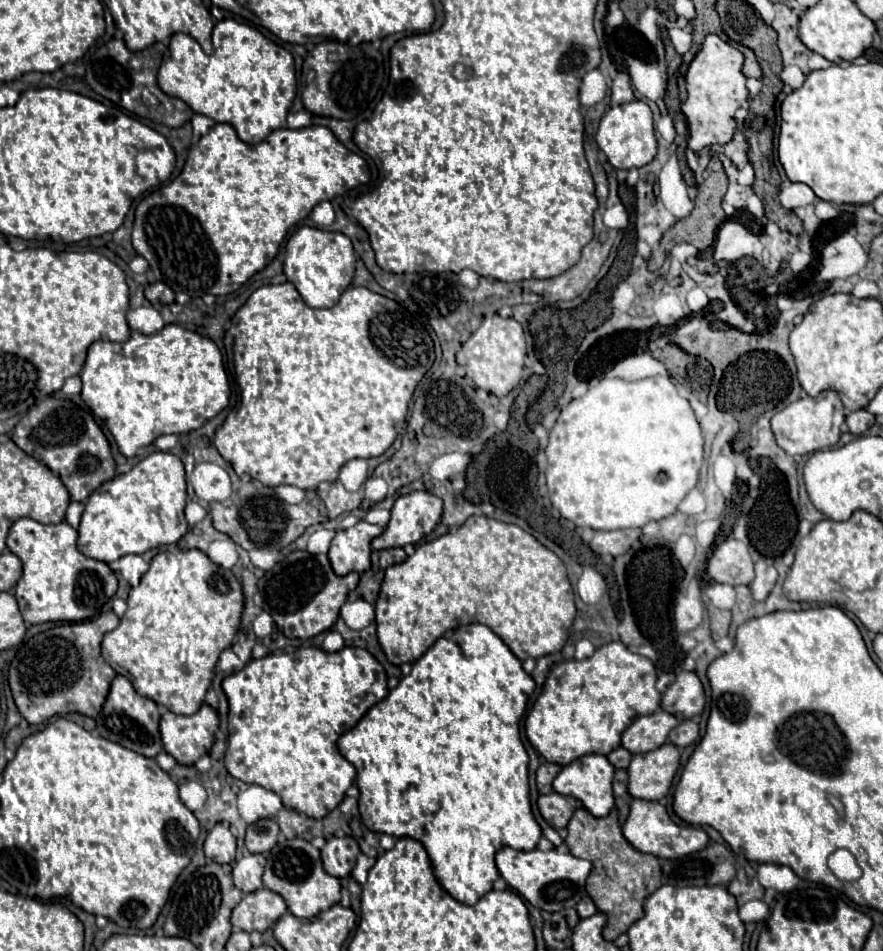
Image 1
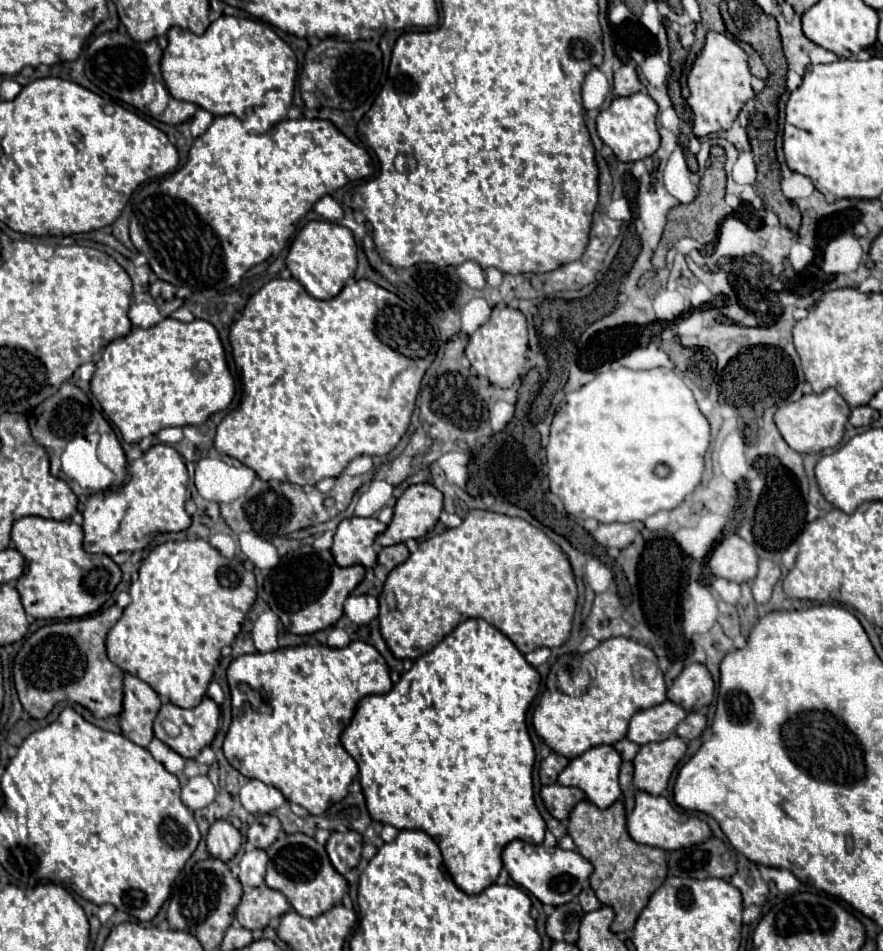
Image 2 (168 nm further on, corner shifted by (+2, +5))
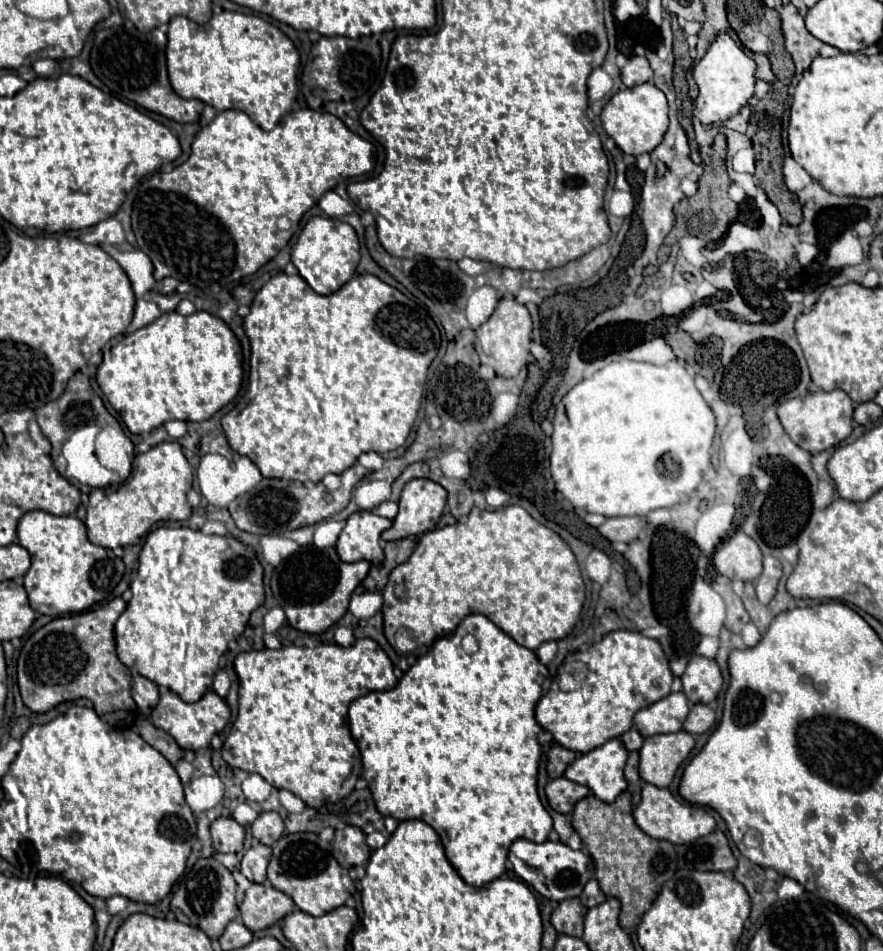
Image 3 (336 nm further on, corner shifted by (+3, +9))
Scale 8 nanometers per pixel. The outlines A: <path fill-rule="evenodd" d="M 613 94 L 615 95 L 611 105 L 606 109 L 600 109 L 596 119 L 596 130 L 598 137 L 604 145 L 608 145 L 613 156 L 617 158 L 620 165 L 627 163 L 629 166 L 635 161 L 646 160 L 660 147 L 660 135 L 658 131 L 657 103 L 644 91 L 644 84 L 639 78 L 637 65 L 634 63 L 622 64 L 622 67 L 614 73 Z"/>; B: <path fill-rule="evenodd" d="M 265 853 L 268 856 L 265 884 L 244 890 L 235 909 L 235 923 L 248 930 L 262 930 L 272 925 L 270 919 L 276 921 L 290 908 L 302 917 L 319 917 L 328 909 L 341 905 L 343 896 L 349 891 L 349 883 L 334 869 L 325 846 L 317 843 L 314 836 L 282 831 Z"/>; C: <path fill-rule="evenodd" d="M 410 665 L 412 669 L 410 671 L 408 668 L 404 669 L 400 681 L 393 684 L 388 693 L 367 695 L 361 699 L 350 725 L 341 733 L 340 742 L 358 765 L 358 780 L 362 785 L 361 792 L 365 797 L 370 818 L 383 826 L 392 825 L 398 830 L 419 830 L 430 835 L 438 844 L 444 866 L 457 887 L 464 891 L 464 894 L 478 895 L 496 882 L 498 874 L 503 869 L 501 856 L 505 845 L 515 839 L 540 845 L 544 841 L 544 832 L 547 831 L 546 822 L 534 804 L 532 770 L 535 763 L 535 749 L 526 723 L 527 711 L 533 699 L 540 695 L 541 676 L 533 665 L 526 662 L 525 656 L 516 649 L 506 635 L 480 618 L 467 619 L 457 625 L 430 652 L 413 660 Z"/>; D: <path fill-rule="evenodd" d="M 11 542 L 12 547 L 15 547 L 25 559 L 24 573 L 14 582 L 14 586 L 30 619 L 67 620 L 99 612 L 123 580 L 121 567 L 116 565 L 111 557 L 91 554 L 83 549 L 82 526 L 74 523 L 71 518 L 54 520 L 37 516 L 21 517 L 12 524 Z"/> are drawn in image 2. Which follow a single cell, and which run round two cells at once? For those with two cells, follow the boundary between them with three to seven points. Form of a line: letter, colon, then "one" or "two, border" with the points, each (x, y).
A: two, border (643, 91), (625, 96), (615, 96)
B: two, border (265, 885), (278, 890), (291, 907)
C: one
D: one

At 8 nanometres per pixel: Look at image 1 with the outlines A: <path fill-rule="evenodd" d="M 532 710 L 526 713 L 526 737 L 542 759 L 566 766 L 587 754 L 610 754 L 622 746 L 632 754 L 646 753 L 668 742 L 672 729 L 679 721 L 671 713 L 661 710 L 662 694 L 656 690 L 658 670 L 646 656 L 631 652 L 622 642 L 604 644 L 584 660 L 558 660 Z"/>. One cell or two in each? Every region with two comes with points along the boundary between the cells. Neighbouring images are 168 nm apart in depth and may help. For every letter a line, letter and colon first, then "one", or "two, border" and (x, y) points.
A: two, border (660, 710), (638, 715), (621, 734), (621, 745)

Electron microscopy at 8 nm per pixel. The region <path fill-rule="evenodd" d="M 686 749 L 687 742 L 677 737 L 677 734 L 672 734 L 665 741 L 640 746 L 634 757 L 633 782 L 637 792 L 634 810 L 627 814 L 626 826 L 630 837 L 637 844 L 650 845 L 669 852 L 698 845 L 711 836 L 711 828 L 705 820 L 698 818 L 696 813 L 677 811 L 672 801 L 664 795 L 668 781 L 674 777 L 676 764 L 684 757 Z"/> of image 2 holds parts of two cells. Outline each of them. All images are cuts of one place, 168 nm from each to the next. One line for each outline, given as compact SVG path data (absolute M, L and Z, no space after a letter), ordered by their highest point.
M672 734L665 741L640 746L632 761L636 790L655 796L664 795L668 781L674 777L676 764L684 757L686 749L687 742L677 734Z
M639 790L635 795L634 810L627 814L626 826L630 837L637 844L658 847L667 852L698 845L711 836L708 823L698 818L696 813L677 811L666 795L655 796Z

